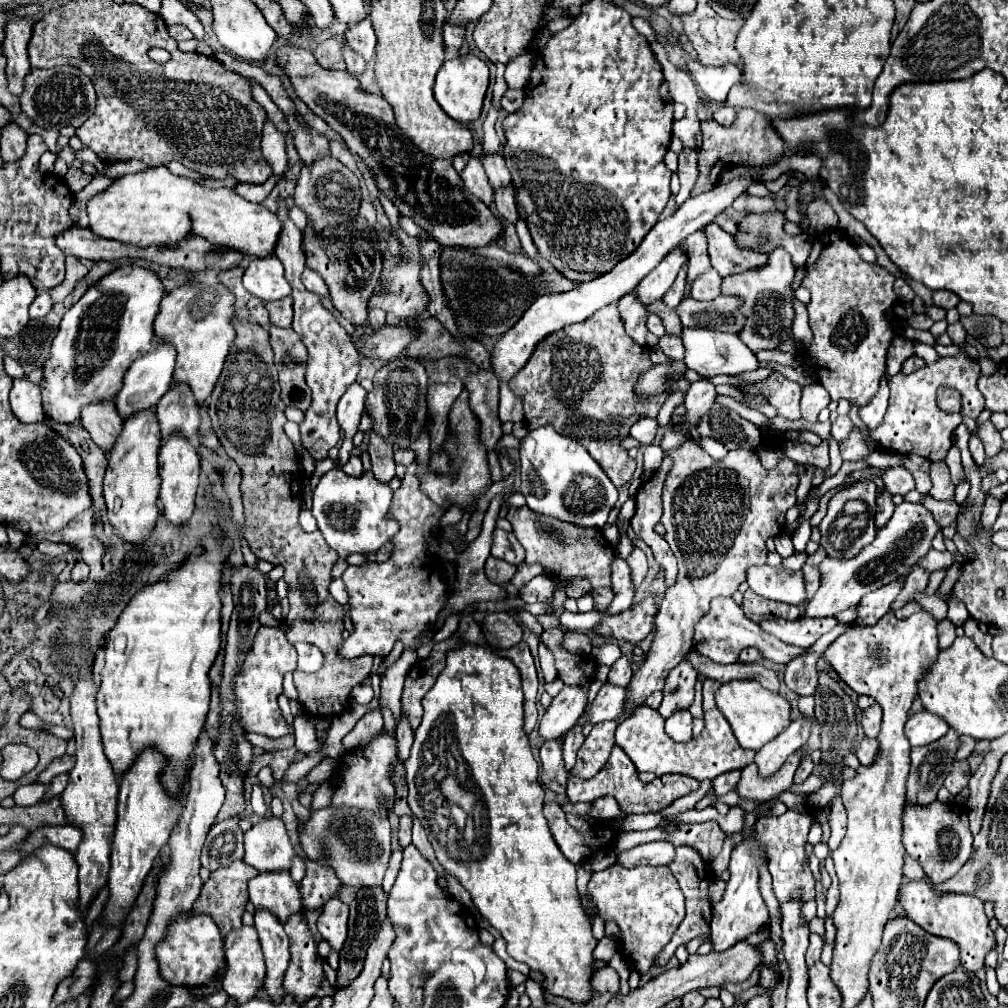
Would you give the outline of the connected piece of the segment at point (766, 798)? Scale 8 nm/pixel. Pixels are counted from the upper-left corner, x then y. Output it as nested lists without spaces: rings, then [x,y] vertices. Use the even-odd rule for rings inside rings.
[[[796,752],[792,756],[788,756],[788,760],[784,762],[784,768],[780,768],[780,772],[762,778],[756,764],[748,764],[748,768],[742,770],[740,782],[736,784],[736,794],[744,800],[754,800],[754,802],[772,802],[780,792],[788,790],[792,786],[792,778],[794,772],[800,764],[802,752]]]

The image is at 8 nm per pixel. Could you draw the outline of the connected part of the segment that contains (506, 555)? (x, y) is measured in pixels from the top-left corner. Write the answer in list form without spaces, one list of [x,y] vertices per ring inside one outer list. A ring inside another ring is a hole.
[[[496,528],[494,530],[494,542],[492,542],[492,556],[518,566],[524,562],[524,548],[512,532]]]

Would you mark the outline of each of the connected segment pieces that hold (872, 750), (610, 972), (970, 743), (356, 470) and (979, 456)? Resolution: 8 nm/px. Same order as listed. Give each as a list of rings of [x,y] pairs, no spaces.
[[[864,738],[858,746],[856,746],[856,756],[862,762],[862,766],[872,766],[874,758],[880,752],[880,744],[876,738]]]
[[[604,966],[604,968],[598,968],[592,976],[592,986],[598,990],[598,992],[610,992],[610,994],[618,994],[618,974],[614,968],[610,966]]]
[[[962,736],[962,742],[960,742],[960,750],[956,752],[956,760],[962,760],[962,758],[968,758],[974,750],[974,746],[978,744],[978,740],[972,740],[968,736]]]
[[[350,456],[350,460],[342,466],[342,470],[348,474],[348,476],[360,476],[364,470],[362,470],[362,462],[360,462],[360,456]]]
[[[974,436],[974,438],[970,438],[970,452],[972,452],[972,458],[974,458],[974,462],[978,464],[978,466],[982,466],[982,462],[984,462],[984,446],[982,446],[982,442],[980,442],[980,438],[978,436]]]

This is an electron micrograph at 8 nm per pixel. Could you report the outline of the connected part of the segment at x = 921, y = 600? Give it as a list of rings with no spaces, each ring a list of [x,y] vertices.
[[[916,592],[916,594],[914,594],[914,602],[918,602],[924,610],[932,612],[932,614],[936,616],[936,620],[946,618],[948,606],[946,606],[944,600],[940,600],[940,598],[936,598],[936,596],[928,596],[928,594],[924,594],[924,592]]]

